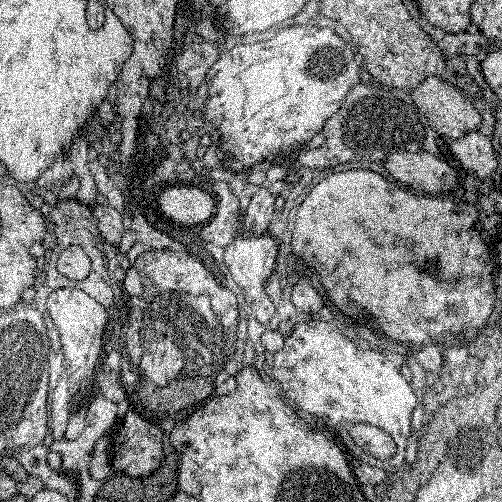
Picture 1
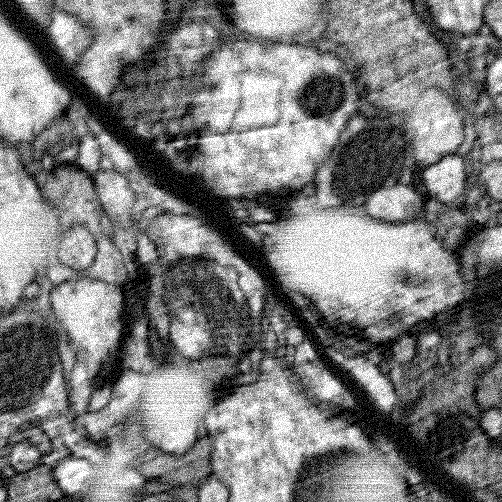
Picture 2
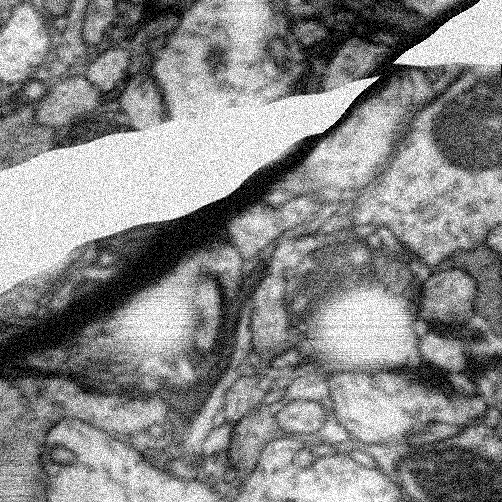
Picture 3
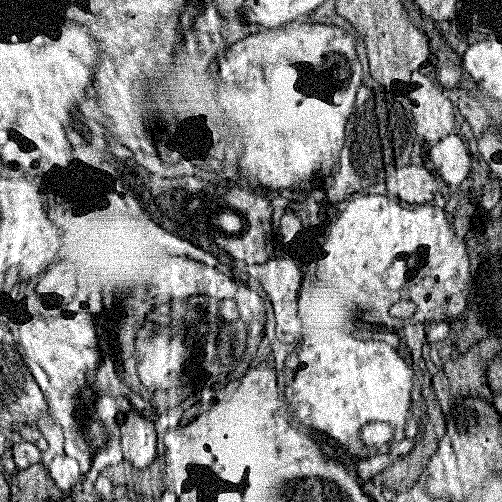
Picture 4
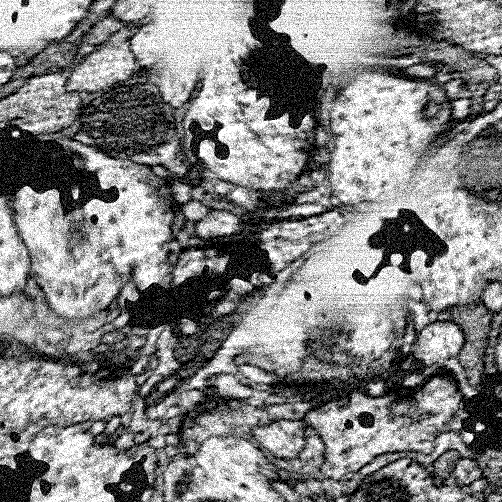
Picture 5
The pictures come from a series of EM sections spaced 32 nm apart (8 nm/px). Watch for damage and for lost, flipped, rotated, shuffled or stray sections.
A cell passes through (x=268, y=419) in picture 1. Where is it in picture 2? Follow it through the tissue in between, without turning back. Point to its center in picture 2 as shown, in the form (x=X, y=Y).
(x=297, y=477)

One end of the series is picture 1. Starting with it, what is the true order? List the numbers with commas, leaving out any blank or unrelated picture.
1, 2, 3, 4, 5

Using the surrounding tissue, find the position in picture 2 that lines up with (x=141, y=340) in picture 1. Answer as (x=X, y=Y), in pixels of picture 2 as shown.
(x=167, y=308)

